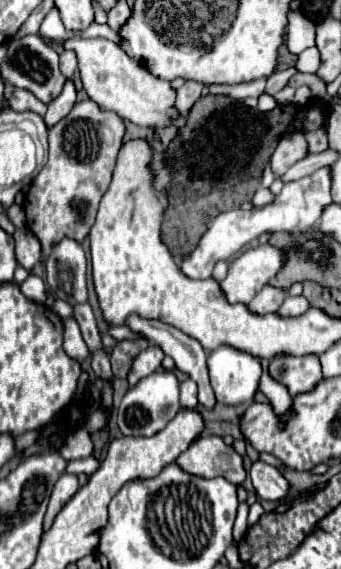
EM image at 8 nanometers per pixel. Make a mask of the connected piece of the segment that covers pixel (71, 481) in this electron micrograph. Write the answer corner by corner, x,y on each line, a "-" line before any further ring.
64,473
64,475
58,479
58,483
56,483
56,487
54,487
54,491
52,491
50,503
48,503
46,517
44,517
44,531
50,529
50,525
54,523
54,517
60,513
60,509
66,505
66,501
70,501
72,495
76,495
78,487
80,487
80,485
78,485
76,475

